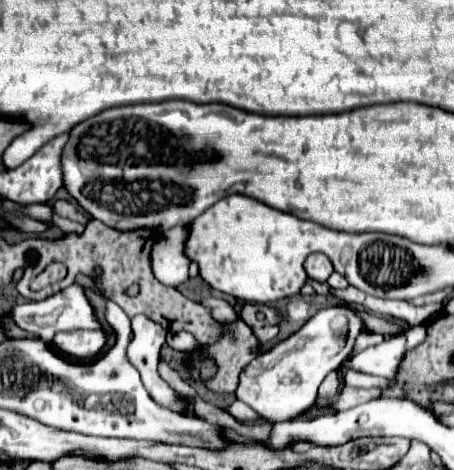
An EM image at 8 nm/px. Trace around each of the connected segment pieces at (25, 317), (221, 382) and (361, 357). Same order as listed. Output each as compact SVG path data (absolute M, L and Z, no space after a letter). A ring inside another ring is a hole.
M74 284L74 286L68 286L66 290L62 292L56 292L54 296L42 300L42 302L24 302L24 304L18 304L10 310L10 318L26 332L42 338L44 342L52 342L52 334L56 334L58 330L76 330L76 328L100 328L100 324L96 322L94 318L94 310L92 306L88 304L86 296L84 296L84 290Z
M242 320L234 324L224 324L224 328L224 338L206 348L206 354L218 364L218 372L208 382L208 388L216 392L234 392L238 386L240 370L248 364L248 360L258 356L258 342L252 330Z
M414 326L400 336L386 338L382 344L370 346L354 354L352 358L344 360L342 368L362 372L362 374L372 374L372 376L394 378L398 374L404 354L420 346L422 340L426 340L426 333L420 332L420 326Z

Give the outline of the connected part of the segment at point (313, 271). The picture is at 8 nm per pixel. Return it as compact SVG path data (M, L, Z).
M314 252L314 254L308 256L308 260L304 262L304 270L306 270L308 278L318 280L318 282L326 282L328 276L334 272L332 262L320 252Z

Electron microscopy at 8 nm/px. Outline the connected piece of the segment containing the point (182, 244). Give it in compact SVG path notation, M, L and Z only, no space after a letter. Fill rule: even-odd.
M176 226L162 234L162 240L152 248L154 276L166 286L178 286L188 280L190 260L186 256L188 228Z

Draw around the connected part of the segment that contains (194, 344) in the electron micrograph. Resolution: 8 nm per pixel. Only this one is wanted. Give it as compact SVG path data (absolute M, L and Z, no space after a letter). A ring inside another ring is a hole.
M178 332L178 334L168 334L166 344L178 352L194 352L200 348L198 340L190 332Z

